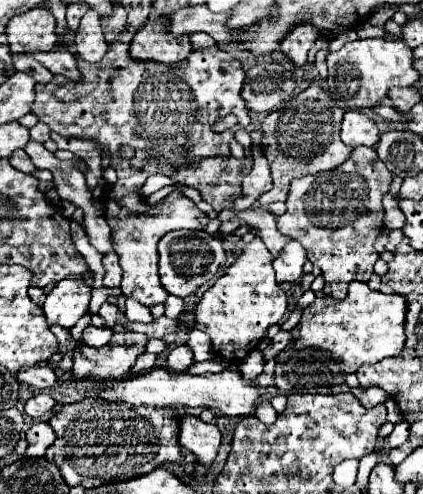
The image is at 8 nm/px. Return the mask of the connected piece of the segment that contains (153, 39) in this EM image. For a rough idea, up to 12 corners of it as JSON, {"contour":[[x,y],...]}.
{"contour":[[167,16],[147,20],[131,40],[135,60],[173,64],[189,56],[189,36],[167,32]]}

